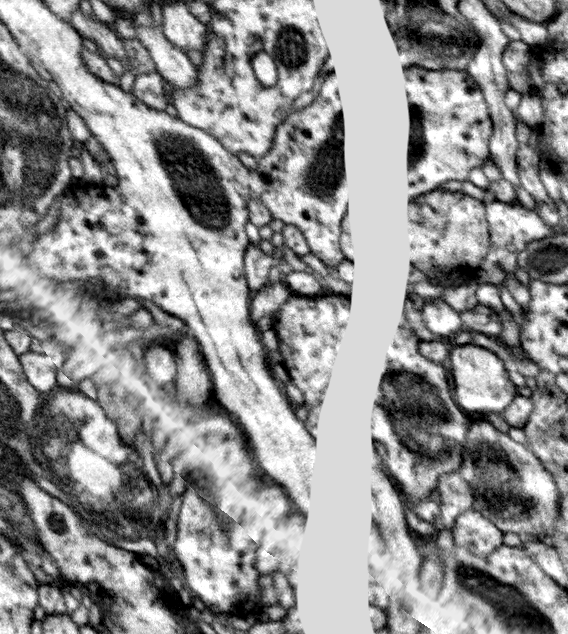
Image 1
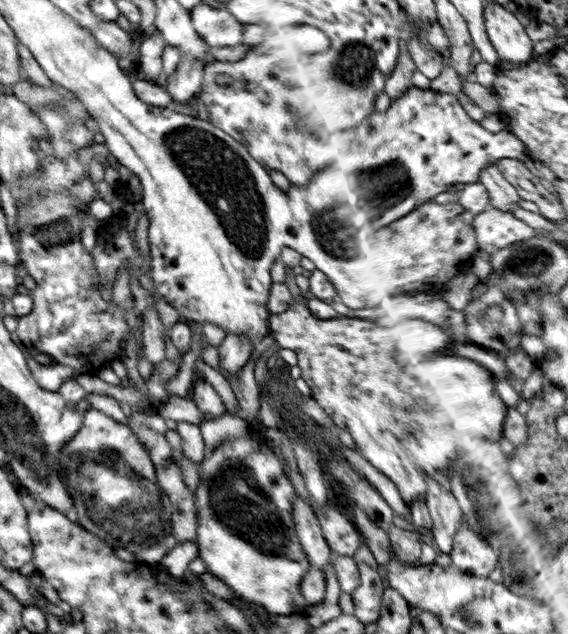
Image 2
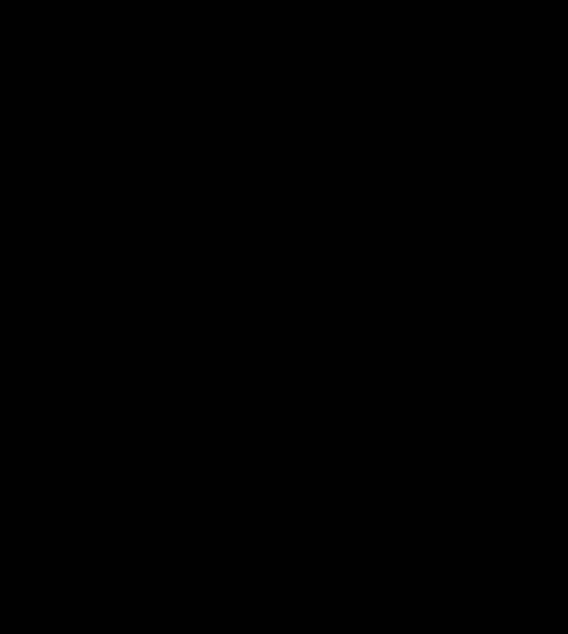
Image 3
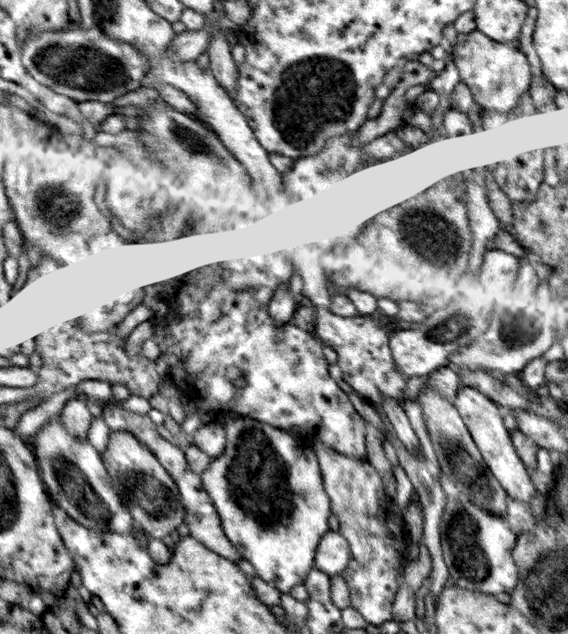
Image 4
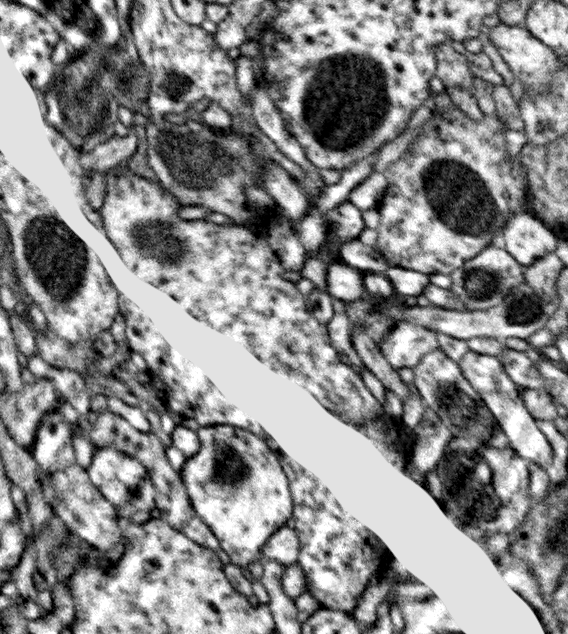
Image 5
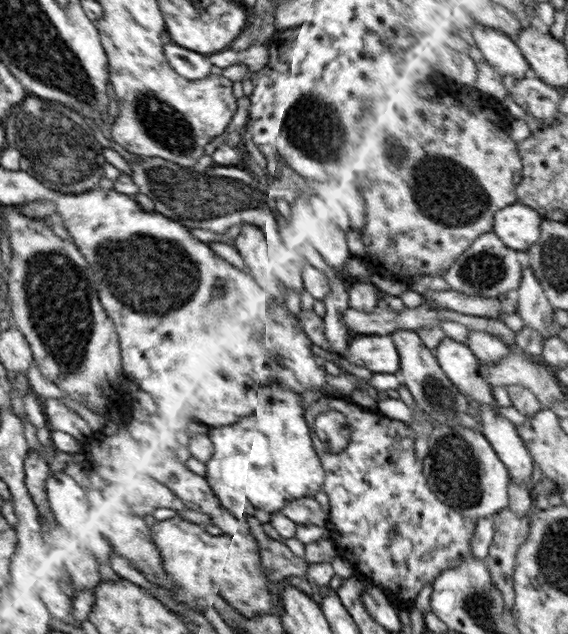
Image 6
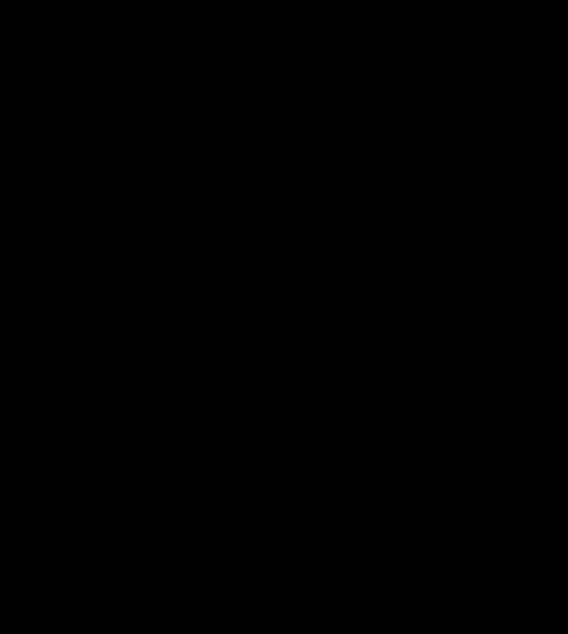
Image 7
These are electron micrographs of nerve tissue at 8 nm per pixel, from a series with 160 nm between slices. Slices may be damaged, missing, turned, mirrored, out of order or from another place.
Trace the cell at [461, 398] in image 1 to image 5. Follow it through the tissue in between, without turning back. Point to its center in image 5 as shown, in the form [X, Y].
[486, 375]

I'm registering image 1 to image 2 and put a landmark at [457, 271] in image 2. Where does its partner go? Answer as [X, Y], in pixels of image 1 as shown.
[473, 264]

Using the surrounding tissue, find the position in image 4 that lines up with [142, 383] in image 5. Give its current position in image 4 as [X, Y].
[159, 387]

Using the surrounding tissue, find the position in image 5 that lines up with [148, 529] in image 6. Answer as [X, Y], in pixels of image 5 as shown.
[131, 538]

